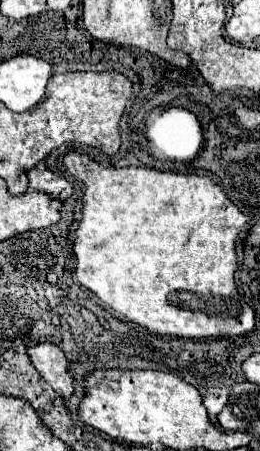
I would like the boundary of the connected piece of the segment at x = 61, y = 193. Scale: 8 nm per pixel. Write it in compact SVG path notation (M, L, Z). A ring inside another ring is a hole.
M39 162L33 170L29 170L29 188L47 192L57 200L67 200L73 194L73 184L67 178L51 172L45 162Z

